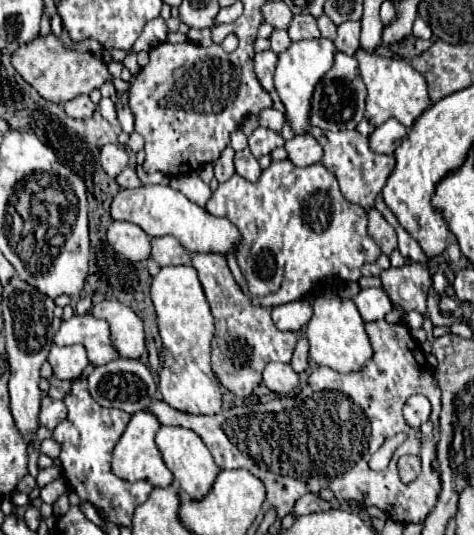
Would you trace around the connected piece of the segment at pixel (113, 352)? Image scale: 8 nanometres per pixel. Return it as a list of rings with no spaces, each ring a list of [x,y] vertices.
[[[90,313],[74,315],[70,321],[62,321],[60,329],[54,335],[54,343],[58,345],[82,343],[94,367],[106,365],[108,361],[122,359],[118,349],[112,345],[110,325],[102,319],[92,317]]]

